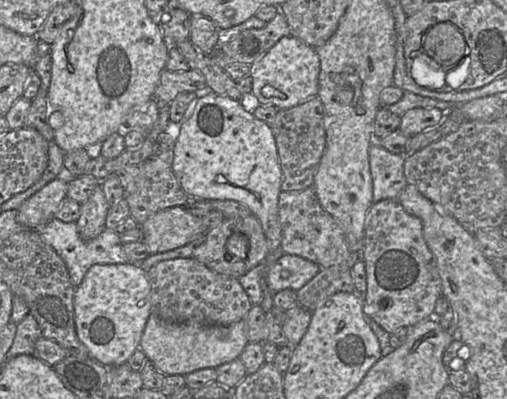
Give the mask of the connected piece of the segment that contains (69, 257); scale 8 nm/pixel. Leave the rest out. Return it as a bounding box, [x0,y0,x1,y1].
[33,218,130,287]

